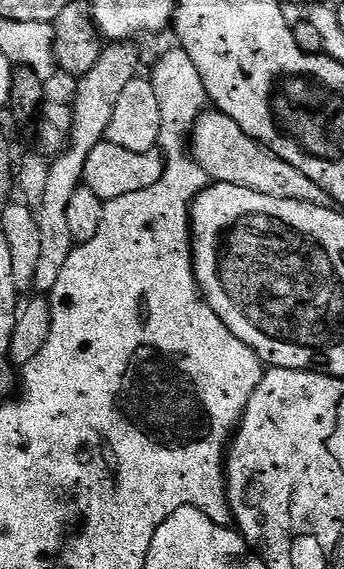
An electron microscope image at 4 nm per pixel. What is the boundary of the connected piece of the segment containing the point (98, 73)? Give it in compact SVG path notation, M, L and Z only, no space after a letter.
M130 41L104 45L99 53L97 64L89 68L78 79L75 86L75 102L70 103L73 125L71 134L65 140L63 153L50 159L48 168L49 180L46 181L45 196L41 208L36 213L37 228L41 228L41 260L37 260L34 289L49 292L57 284L57 276L61 276L61 268L65 268L65 260L71 255L73 239L69 232L69 199L79 189L85 172L85 160L89 160L89 152L104 141L109 128L109 120L113 120L113 108L117 108L117 100L125 84L137 76L139 66L139 50Z

